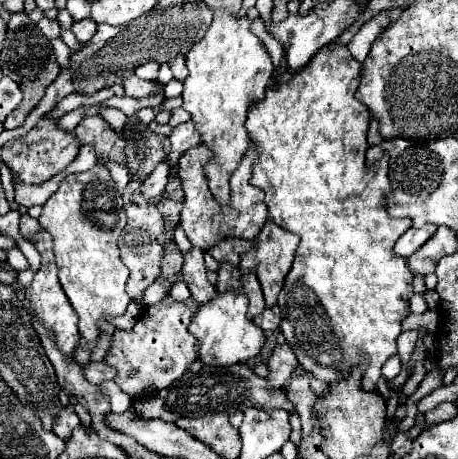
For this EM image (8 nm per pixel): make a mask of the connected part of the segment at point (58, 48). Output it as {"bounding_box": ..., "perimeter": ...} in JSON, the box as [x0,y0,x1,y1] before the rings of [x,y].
{"bounding_box":[51,37,71,69],"perimeter":[[[61,37],[51,39],[51,47],[55,51],[55,57],[57,57],[57,63],[61,65],[61,69],[67,69],[67,55],[71,55],[71,49],[61,41]]]}

